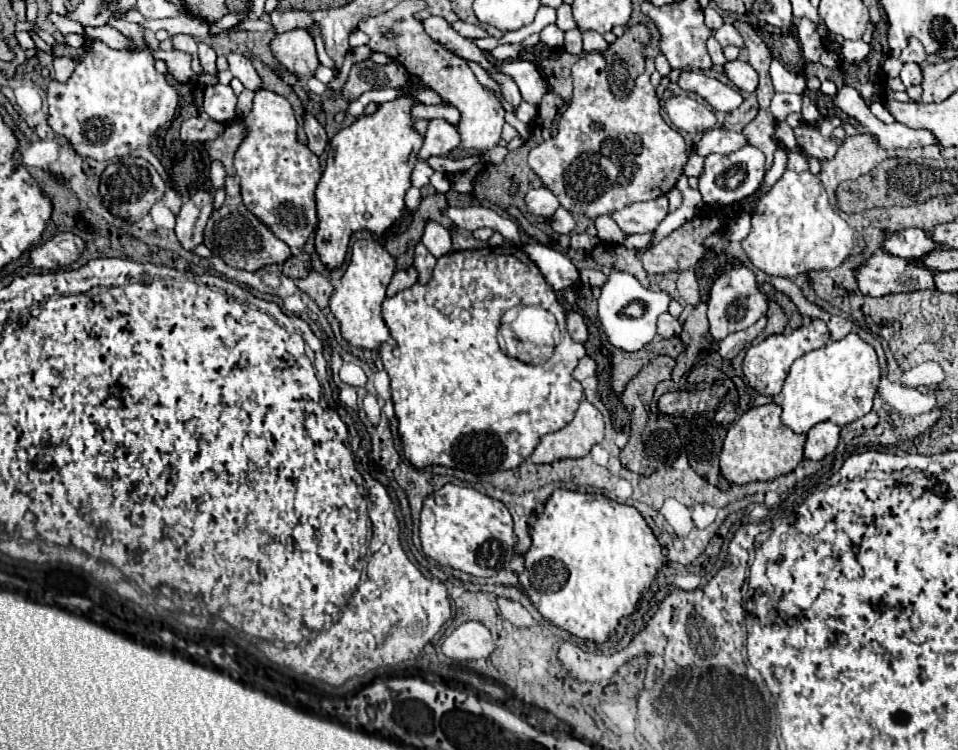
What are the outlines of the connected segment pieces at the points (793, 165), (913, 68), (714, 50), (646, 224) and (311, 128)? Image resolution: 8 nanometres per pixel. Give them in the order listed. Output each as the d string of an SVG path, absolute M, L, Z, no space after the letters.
M785 148L787 152L787 170L795 170L795 172L805 172L809 168L807 164L807 156L799 150L789 150Z
M903 64L901 80L903 80L903 84L907 88L913 86L913 84L919 84L921 82L921 68L919 68L919 64Z
M711 36L709 40L707 40L707 50L709 50L709 56L711 56L711 60L715 62L715 64L727 64L727 58L725 58L725 54L723 54L723 46Z
M659 196L657 200L631 204L623 210L615 212L611 218L627 234L641 234L641 232L655 230L667 214L669 214L669 200L667 200L667 196Z
M305 114L305 134L307 134L307 148L313 154L321 156L327 146L327 134L325 128L311 114Z

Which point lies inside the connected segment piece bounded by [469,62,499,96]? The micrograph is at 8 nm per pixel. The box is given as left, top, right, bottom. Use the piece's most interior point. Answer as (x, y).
(481, 75)

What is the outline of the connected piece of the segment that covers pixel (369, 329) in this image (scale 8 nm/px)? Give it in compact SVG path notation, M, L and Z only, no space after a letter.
M357 240L351 250L351 262L341 278L339 288L331 294L331 312L341 324L341 334L351 346L377 350L383 342L389 340L389 328L381 318L381 302L385 290L391 282L391 276L397 270L397 260L375 240Z

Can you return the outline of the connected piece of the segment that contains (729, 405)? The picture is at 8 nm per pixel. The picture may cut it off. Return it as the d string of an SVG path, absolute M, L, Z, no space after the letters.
M727 402L723 409L717 410L715 414L715 421L719 425L731 424L736 419L735 404L733 402Z

